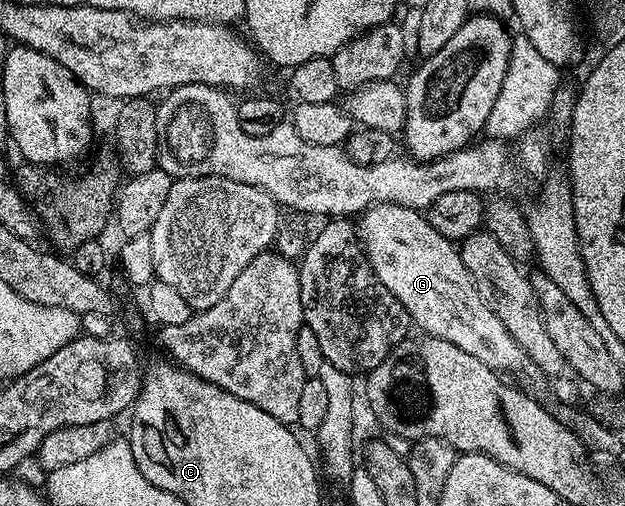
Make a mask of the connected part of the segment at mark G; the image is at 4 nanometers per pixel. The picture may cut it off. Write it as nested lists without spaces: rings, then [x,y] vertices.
[[[402,204],[371,206],[359,215],[358,233],[364,255],[378,280],[398,296],[415,329],[416,326],[420,329],[417,331],[429,338],[450,340],[454,348],[462,348],[462,352],[505,375],[524,374],[533,369],[526,352],[506,332],[506,324],[482,300],[470,272],[466,272],[466,264],[462,264],[457,243],[442,236],[421,211],[402,208]]]

